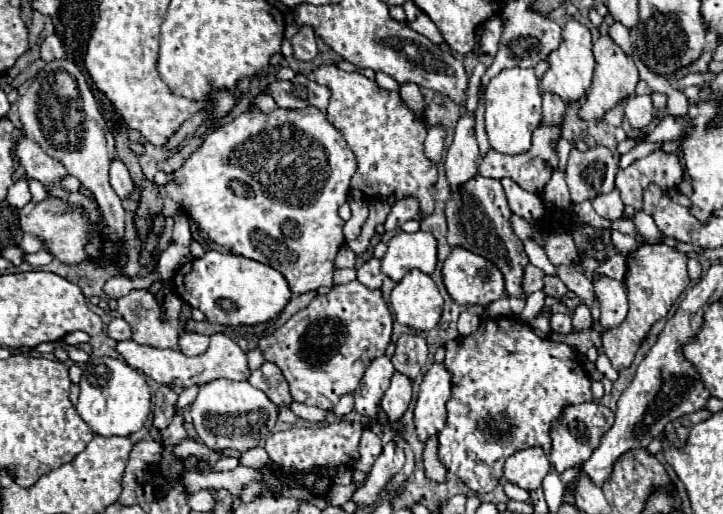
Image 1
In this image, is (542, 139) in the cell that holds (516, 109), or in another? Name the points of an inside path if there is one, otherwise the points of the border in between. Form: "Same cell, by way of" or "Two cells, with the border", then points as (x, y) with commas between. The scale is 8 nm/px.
Two cells, with the border (491, 148), (498, 151), (498, 153), (505, 153), (506, 155), (525, 153), (532, 146), (531, 140), (534, 131), (542, 124)

